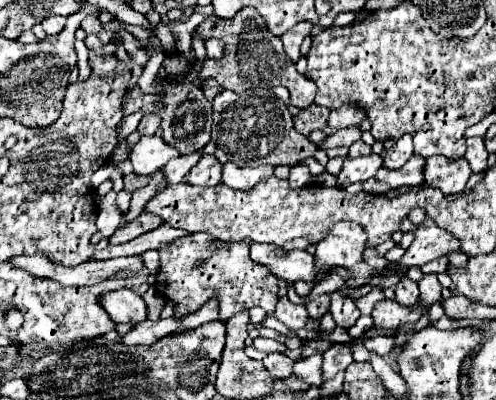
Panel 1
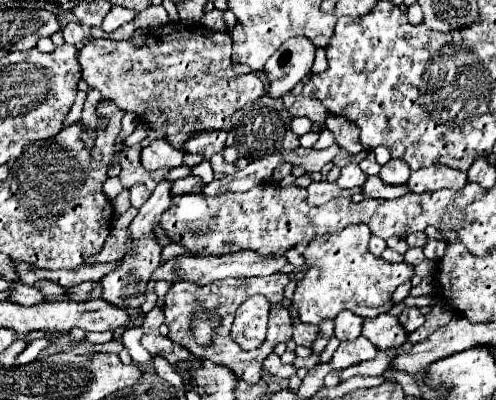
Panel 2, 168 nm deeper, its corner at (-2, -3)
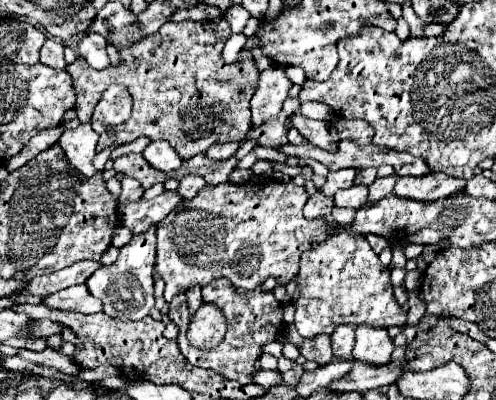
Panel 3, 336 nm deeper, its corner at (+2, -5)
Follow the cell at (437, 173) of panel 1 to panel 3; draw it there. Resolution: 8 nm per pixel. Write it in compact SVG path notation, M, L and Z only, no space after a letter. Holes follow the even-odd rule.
M430 172L424 176L406 176L396 182L394 194L400 198L412 198L412 200L436 200L446 198L456 192L460 192L466 186L466 180L452 178L444 172Z

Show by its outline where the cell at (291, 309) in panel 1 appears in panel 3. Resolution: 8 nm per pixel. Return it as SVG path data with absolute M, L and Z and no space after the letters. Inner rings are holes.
M318 334L316 338L300 338L298 340L292 340L300 354L308 360L314 360L318 364L324 364L324 362L330 362L332 360L332 348L330 348L330 336L324 336L324 334Z

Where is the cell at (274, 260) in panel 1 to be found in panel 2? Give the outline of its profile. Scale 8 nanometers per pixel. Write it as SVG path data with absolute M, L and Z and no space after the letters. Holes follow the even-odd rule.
M234 252L234 254L226 254L226 256L216 256L216 258L200 258L200 256L176 256L164 264L160 264L156 268L156 272L152 274L152 280L168 280L168 282L176 282L176 280L198 280L198 284L208 284L208 282L214 282L214 280L220 280L220 278L228 278L228 276L268 276L268 274L274 274L278 272L282 266L286 266L288 260L282 256L282 258L272 258L272 256L256 256L254 252ZM172 268L180 268L178 274L174 274Z

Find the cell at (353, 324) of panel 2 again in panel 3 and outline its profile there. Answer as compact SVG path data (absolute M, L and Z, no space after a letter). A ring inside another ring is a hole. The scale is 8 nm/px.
M340 324L334 332L332 332L332 350L334 356L338 358L350 358L352 348L354 348L354 326L350 324Z

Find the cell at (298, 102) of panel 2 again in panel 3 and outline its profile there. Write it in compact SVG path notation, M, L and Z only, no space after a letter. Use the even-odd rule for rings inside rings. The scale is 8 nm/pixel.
M294 112L288 120L310 144L314 144L318 148L324 148L324 150L336 150L340 138L338 138L336 128L330 122L310 120L310 118L302 116L300 112Z

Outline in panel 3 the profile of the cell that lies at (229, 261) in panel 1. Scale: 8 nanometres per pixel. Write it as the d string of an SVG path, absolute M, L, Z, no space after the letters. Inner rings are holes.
M220 278L220 280L214 280L210 282L208 286L202 288L202 300L206 302L214 302L216 306L222 308L224 316L226 316L226 322L228 322L228 332L222 340L222 344L210 352L200 352L196 348L192 348L184 336L186 332L186 326L188 326L188 316L190 316L189 308L186 306L186 300L184 300L184 294L178 294L172 298L170 302L170 310L168 310L168 316L170 320L178 326L178 346L180 346L180 352L182 356L194 364L194 366L202 366L202 368L214 368L216 372L224 374L226 378L234 378L236 382L242 382L242 384L250 384L252 382L252 376L256 372L256 362L262 354L262 346L266 346L268 342L274 342L278 340L278 336L282 334L284 330L284 320L282 320L282 302L276 300L274 292L272 290L262 290L262 284L248 290L248 292L236 292L234 284L228 280L228 278Z

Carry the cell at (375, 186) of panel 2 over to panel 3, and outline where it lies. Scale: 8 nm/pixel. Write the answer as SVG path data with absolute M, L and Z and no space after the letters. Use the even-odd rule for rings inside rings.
M350 186L350 188L344 188L344 190L338 190L336 196L334 196L334 204L336 206L350 206L350 208L360 208L364 206L368 200L368 186Z

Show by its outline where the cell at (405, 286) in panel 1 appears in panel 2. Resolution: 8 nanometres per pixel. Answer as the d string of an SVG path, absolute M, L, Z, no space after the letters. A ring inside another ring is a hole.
M406 308L402 314L400 314L400 324L404 326L404 330L410 334L410 332L416 332L422 324L424 324L424 316L418 308Z

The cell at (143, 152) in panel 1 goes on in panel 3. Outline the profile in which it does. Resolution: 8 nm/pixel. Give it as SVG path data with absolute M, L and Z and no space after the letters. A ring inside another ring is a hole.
M158 140L158 142L150 142L142 156L146 158L146 162L162 172L172 172L182 164L182 158L172 150L172 146L168 146L168 142Z

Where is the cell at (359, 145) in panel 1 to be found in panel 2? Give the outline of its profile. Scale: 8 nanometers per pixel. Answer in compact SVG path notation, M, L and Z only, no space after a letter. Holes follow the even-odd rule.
M370 150L368 156L360 162L360 168L364 170L364 174L378 174L378 172L380 172L380 166L378 166L378 162L374 160L374 152L372 152L372 150Z

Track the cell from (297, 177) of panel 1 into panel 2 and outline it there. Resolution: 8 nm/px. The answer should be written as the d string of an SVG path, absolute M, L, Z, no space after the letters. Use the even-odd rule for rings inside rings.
M326 180L312 182L308 186L308 206L322 206L332 198L340 196L351 198L356 193L362 193L362 188L342 189L338 184L330 184Z

